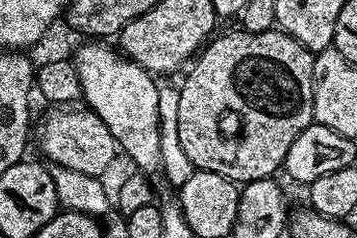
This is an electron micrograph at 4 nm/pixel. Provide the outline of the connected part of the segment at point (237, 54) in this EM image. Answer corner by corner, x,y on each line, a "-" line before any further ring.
279,28
217,38
197,55
198,63
191,68
178,94
178,146
191,162
191,167
216,172
235,184
258,182
282,170
292,140
296,140
296,136
314,121
316,54

